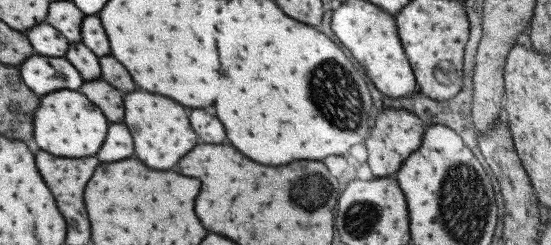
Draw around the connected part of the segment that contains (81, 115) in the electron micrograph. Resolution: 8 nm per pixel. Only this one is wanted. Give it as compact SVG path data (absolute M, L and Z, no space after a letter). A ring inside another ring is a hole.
M78 90L52 91L40 97L34 111L32 139L40 151L56 157L86 157L94 155L106 135L106 119L98 107L94 107Z

